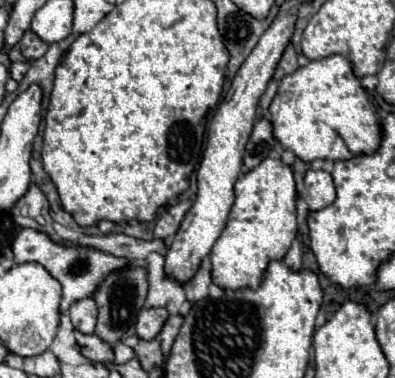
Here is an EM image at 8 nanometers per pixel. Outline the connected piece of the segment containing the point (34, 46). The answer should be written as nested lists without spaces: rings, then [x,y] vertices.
[[[26,30],[20,42],[22,42],[22,54],[26,60],[42,58],[42,54],[46,54],[48,50],[48,44],[42,38],[38,38],[32,30]]]

